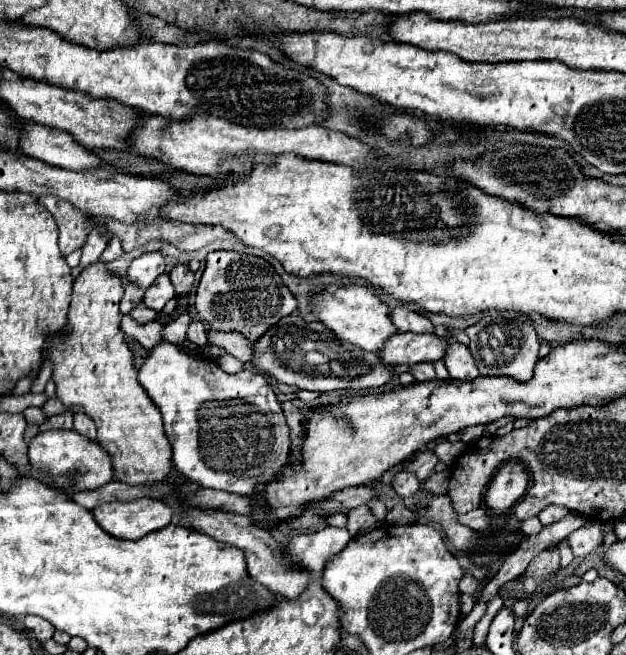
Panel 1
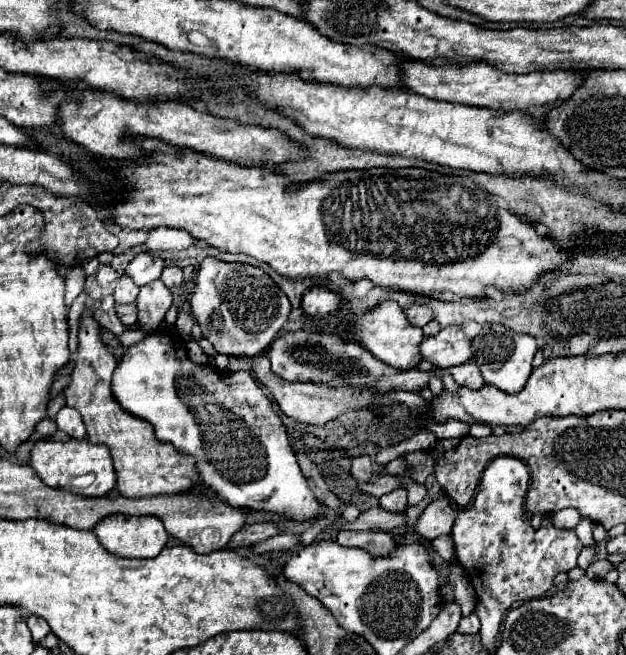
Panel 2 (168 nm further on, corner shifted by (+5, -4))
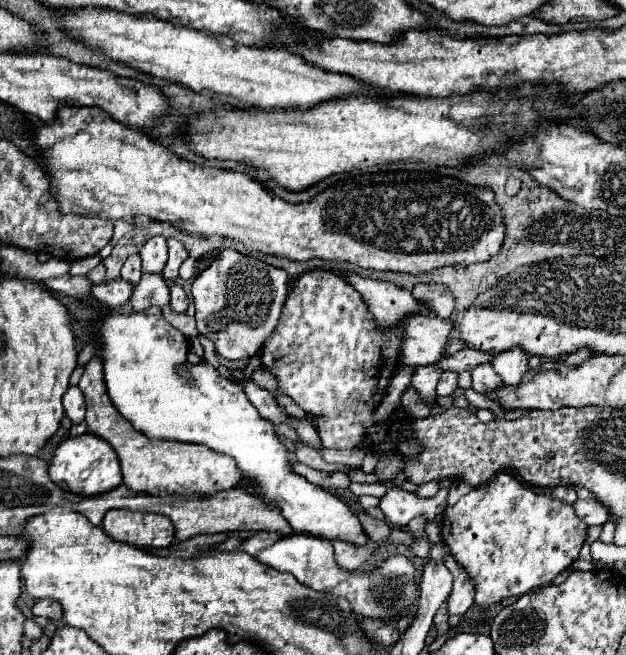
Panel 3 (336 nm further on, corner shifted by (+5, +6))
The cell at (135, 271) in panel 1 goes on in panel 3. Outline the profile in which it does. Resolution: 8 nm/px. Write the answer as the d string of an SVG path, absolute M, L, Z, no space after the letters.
M151 237L141 247L143 273L161 273L167 263L167 241L163 237Z

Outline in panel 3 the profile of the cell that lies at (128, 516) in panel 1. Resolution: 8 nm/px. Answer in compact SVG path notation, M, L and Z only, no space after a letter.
M113 509L107 511L101 527L111 539L137 547L167 547L175 537L171 519L155 513L133 513Z

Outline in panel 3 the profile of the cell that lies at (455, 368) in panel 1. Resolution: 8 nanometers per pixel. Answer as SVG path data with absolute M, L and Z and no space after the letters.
M479 365L479 367L471 369L471 379L473 379L473 389L477 393L487 393L487 391L503 385L501 377L493 371L491 365Z

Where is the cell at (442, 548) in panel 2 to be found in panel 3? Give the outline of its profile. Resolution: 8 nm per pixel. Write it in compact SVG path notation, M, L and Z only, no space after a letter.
M447 479L441 481L441 489L438 493L427 499L421 499L415 493L409 493L401 487L393 487L381 497L379 507L385 515L385 519L395 527L407 527L407 523L417 515L427 515L427 519L432 520L445 507L449 485L451 483Z

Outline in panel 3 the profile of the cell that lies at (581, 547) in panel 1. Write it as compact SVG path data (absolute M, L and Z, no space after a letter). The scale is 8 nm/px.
M497 473L491 481L487 481L487 485L481 485L481 487L471 489L471 491L469 491L467 495L463 495L453 507L449 507L449 509L445 511L445 517L443 517L443 531L441 531L443 541L447 543L451 555L457 557L457 563L459 563L459 565L467 571L467 575L471 577L471 583L475 585L475 603L477 603L477 605L489 607L489 605L499 603L499 601L505 599L505 597L521 597L521 595L529 593L529 591L535 589L535 587L547 585L547 583L551 583L561 571L565 571L565 569L579 557L579 551L581 551L581 547L583 547L583 543L585 543L585 537L587 537L587 525L583 525L583 521L575 515L573 505L555 501L555 499L549 497L549 493L541 493L541 495L537 495L537 493L541 493L541 491L537 491L537 489L525 485L525 483L519 481L519 477L515 477L513 473Z

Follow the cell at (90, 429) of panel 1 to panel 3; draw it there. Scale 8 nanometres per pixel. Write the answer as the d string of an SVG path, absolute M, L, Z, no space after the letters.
M69 387L67 393L63 395L63 407L65 407L65 415L73 421L73 423L83 423L85 419L85 401L83 401L83 393L79 387Z

